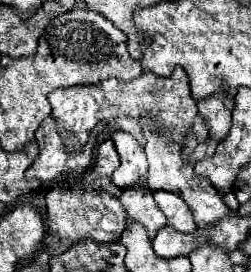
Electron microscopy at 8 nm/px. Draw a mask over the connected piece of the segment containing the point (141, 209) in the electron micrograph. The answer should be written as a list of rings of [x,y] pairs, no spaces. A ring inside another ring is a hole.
[[[145,182],[123,190],[121,204],[123,204],[125,212],[127,212],[127,220],[129,222],[139,222],[141,226],[145,226],[151,240],[155,238],[157,230],[167,224],[165,214],[155,204],[153,192],[147,188]]]

